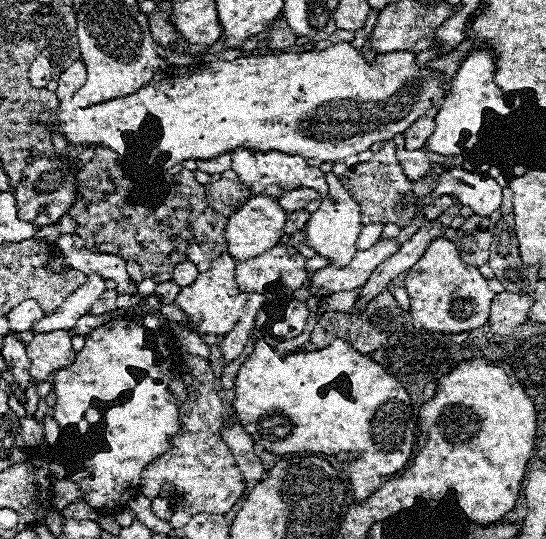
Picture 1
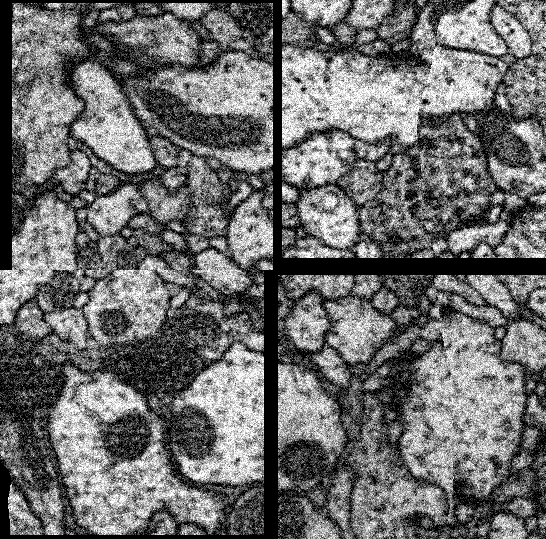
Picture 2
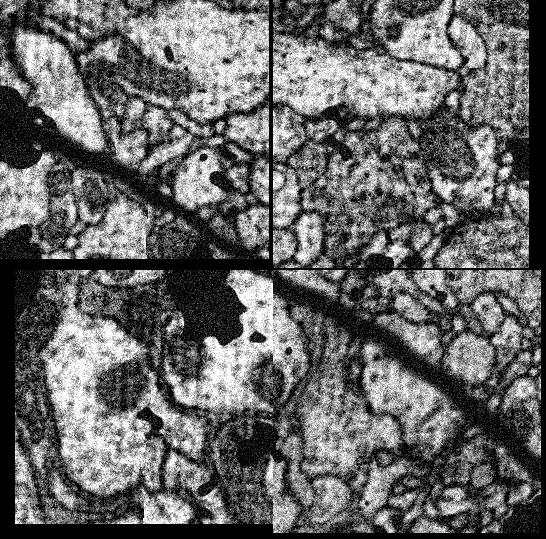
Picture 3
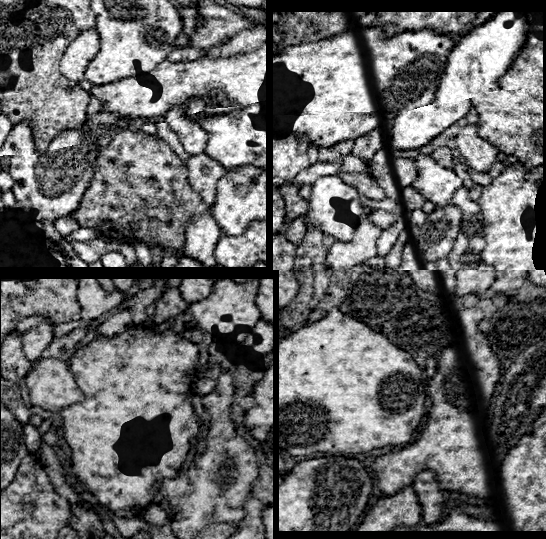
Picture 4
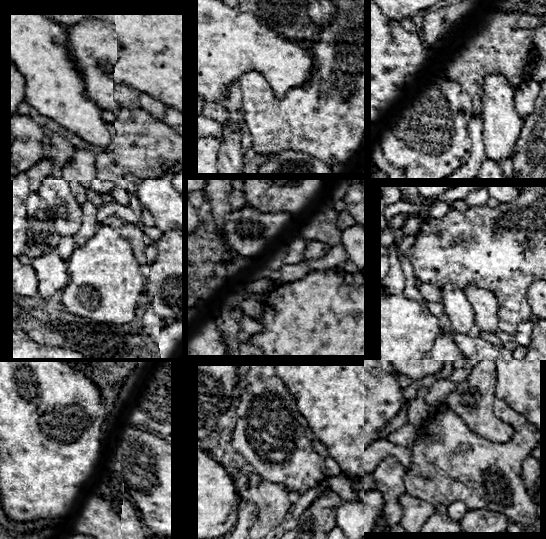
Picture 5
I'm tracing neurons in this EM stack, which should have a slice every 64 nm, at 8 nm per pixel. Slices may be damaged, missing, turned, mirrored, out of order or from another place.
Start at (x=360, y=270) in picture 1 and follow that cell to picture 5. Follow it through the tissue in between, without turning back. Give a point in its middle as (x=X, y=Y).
(x=171, y=211)

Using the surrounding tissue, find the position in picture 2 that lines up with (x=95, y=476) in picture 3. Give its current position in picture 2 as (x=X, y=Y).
(x=107, y=522)

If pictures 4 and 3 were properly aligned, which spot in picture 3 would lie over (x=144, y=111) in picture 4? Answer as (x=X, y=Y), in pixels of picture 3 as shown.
(x=405, y=100)

